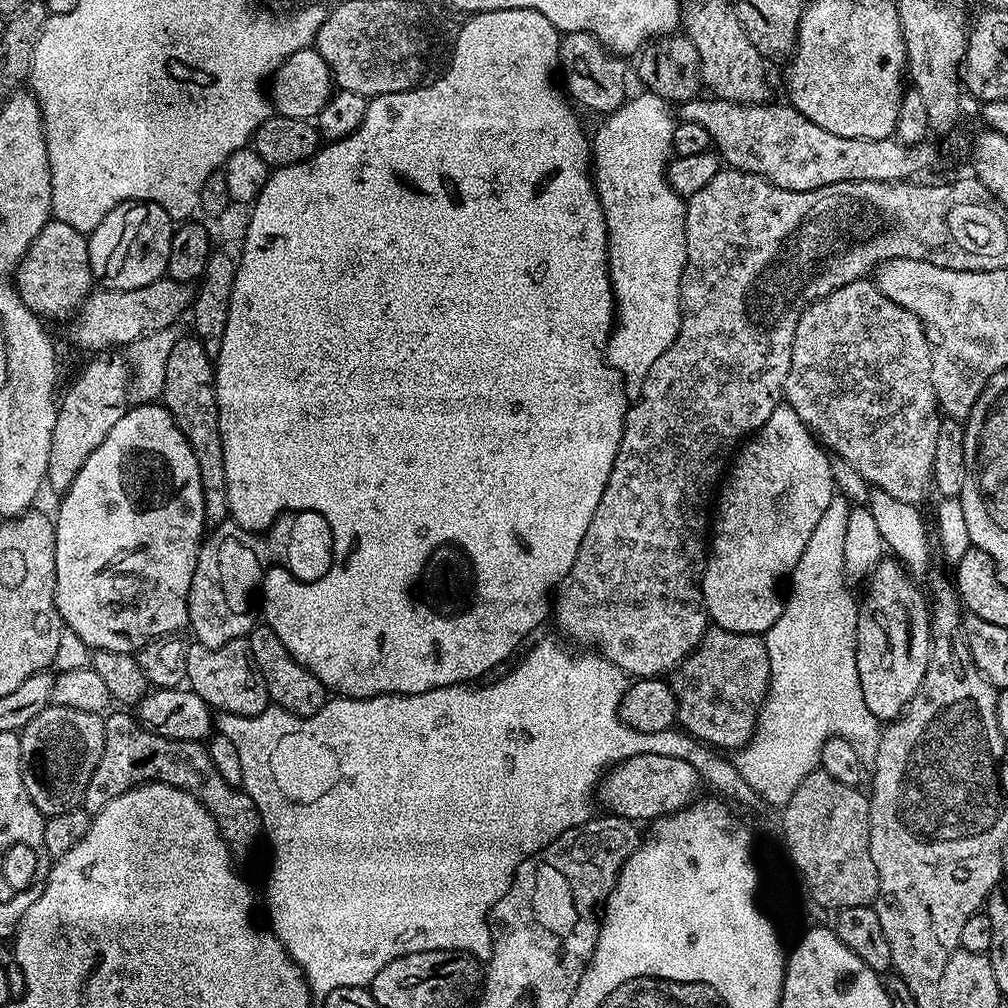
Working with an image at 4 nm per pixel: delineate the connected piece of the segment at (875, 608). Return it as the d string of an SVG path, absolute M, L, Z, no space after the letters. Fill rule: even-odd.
M885 558L881 560L875 571L866 581L866 589L868 593L865 594L864 600L859 601L858 611L856 613L856 661L858 662L858 682L860 683L860 689L862 690L862 698L866 702L866 710L868 716L884 720L883 722L891 722L897 720L899 716L903 716L904 707L910 703L914 698L914 694L918 690L918 686L922 686L922 678L926 674L926 666L928 665L928 651L932 648L932 622L930 619L930 602L922 591L920 593L921 585L917 583L914 577L904 568L903 564L895 558Z

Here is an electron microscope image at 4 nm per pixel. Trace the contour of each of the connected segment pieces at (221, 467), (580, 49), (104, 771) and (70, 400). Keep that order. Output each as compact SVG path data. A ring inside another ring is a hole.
M195 335L177 339L170 358L166 358L166 378L162 403L174 418L178 430L190 442L194 458L198 458L198 474L202 474L204 491L204 523L208 526L223 524L229 519L228 491L226 490L226 462L220 437L216 389L214 387L214 360L206 354L202 342Z
M565 32L560 37L558 72L561 77L564 75L563 87L567 95L581 109L584 107L592 112L607 114L618 111L624 105L630 96L630 91L628 92L630 68L624 64L627 63L621 57L609 52L598 37L591 36L588 32Z
M116 710L104 721L104 745L102 758L94 766L94 774L86 786L83 809L95 814L123 792L137 788L140 784L169 784L190 794L214 818L224 841L228 843L233 857L248 856L256 848L256 836L262 832L262 818L258 806L243 790L231 788L218 774L207 747L194 740L171 740L143 728L135 715L128 710Z
M96 354L92 360L80 372L80 377L68 388L68 393L61 395L56 409L56 421L54 422L54 434L50 434L50 456L46 462L46 474L44 479L47 487L53 488L57 494L67 492L74 478L78 476L78 470L86 464L86 458L102 446L106 439L106 434L118 423L118 418L122 418L130 407L130 364L118 354Z

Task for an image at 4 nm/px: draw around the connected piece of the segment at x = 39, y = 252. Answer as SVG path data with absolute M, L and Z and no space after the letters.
M49 219L48 224L38 230L38 238L30 242L26 254L20 259L14 273L14 287L24 305L41 318L51 321L75 313L94 288L88 236L74 230L74 226L66 226L66 222Z

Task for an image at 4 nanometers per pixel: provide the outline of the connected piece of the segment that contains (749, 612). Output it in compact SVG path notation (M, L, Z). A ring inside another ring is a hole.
M781 402L768 421L743 441L727 469L726 479L718 488L714 523L710 528L710 555L700 580L708 619L715 627L734 634L760 636L778 622L785 601L780 583L783 580L785 583L798 566L798 558L802 558L814 526L818 526L834 495L829 457L819 439L786 402Z

